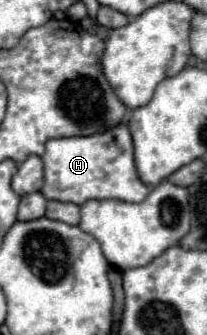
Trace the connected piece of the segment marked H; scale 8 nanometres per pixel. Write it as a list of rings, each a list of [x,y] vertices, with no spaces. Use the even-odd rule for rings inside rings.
[[[126,122],[122,126],[116,126],[114,130],[108,130],[104,134],[96,134],[90,138],[60,138],[46,142],[46,152],[42,156],[44,162],[44,186],[42,194],[46,200],[60,200],[60,202],[72,202],[82,206],[88,200],[122,200],[122,202],[142,202],[150,188],[138,178],[134,168],[134,154],[132,154],[132,138]]]

